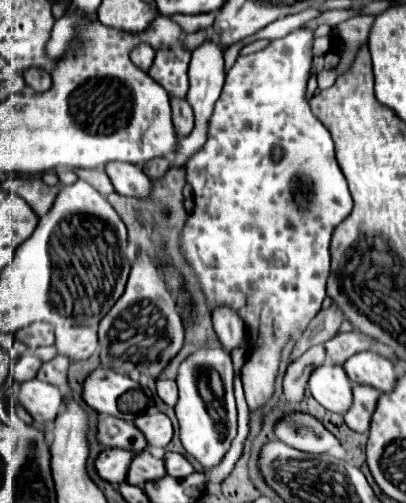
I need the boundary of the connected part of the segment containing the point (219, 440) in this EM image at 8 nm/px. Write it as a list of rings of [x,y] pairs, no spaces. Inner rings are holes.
[[[208,349],[190,355],[178,371],[178,389],[180,399],[176,405],[176,417],[180,423],[180,441],[184,449],[204,467],[214,469],[222,463],[224,455],[228,453],[236,433],[236,401],[234,401],[234,365],[230,353],[224,349]],[[218,377],[222,385],[222,393],[214,393],[212,379]],[[208,391],[208,397],[206,397]]]

